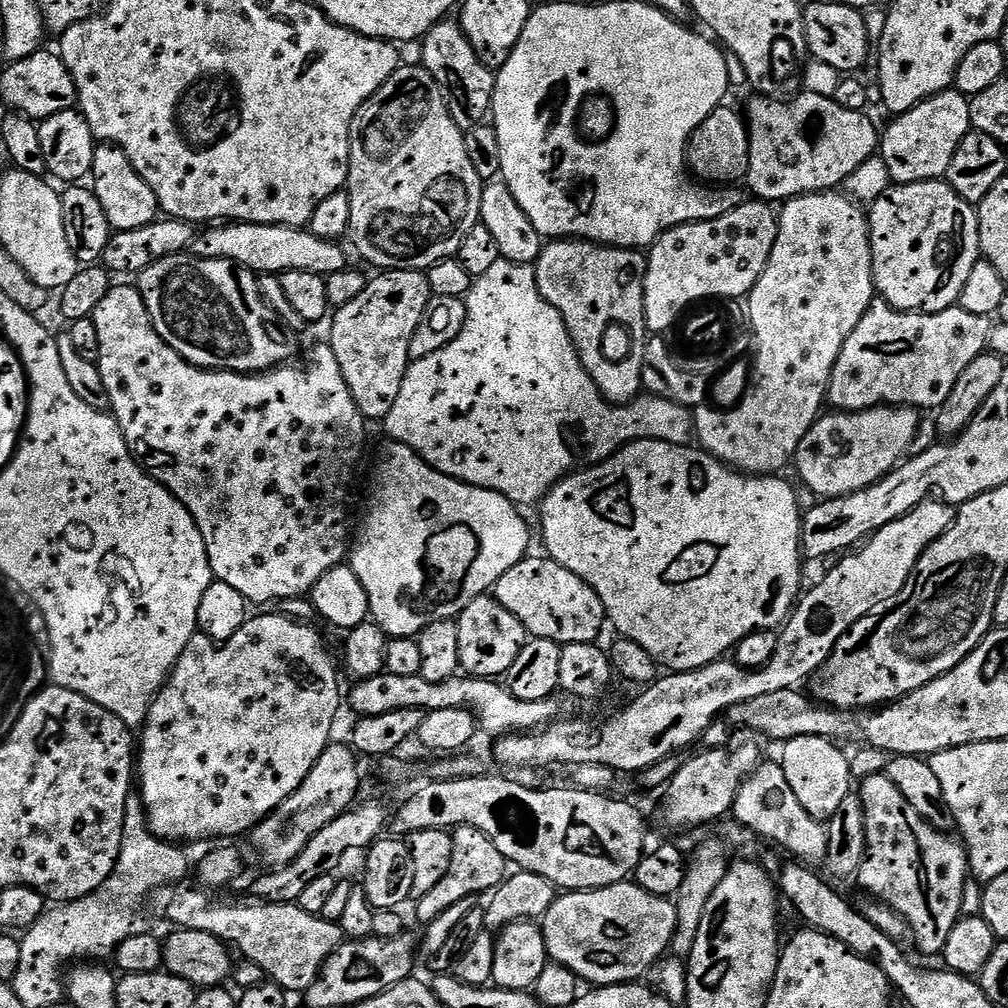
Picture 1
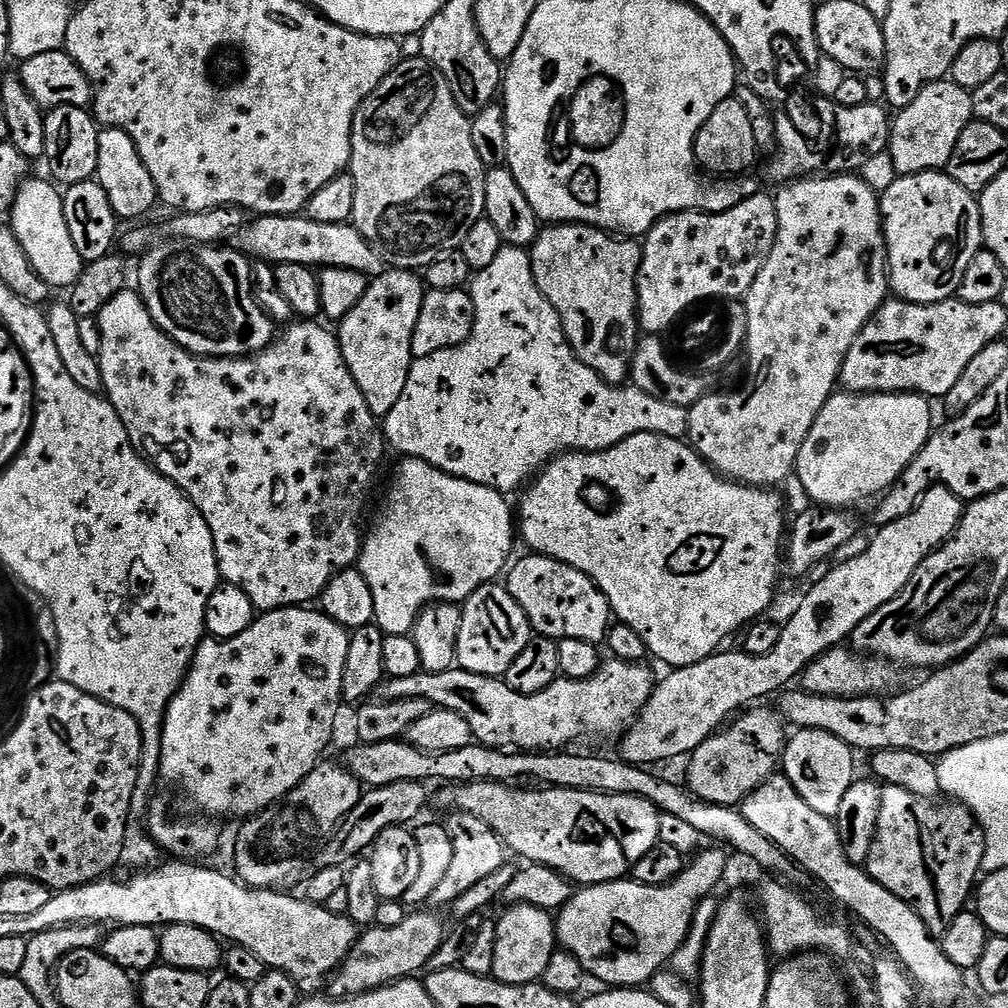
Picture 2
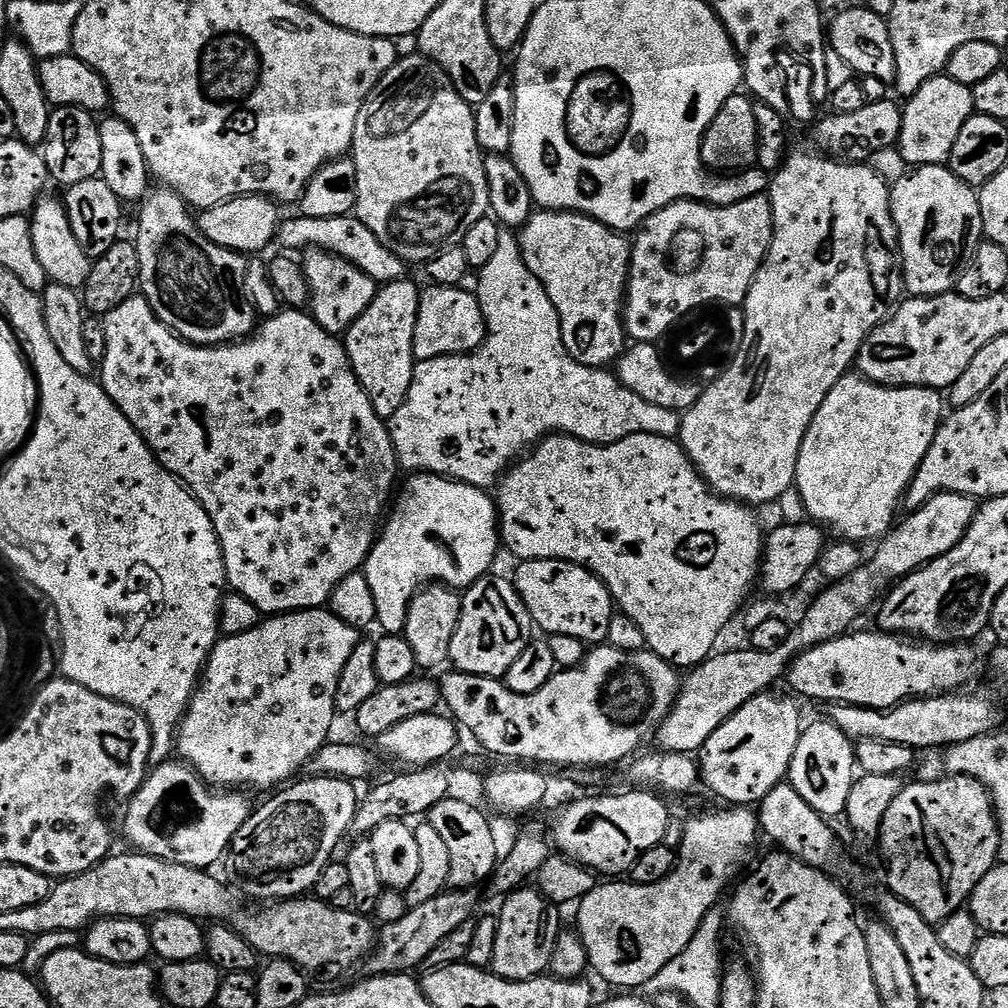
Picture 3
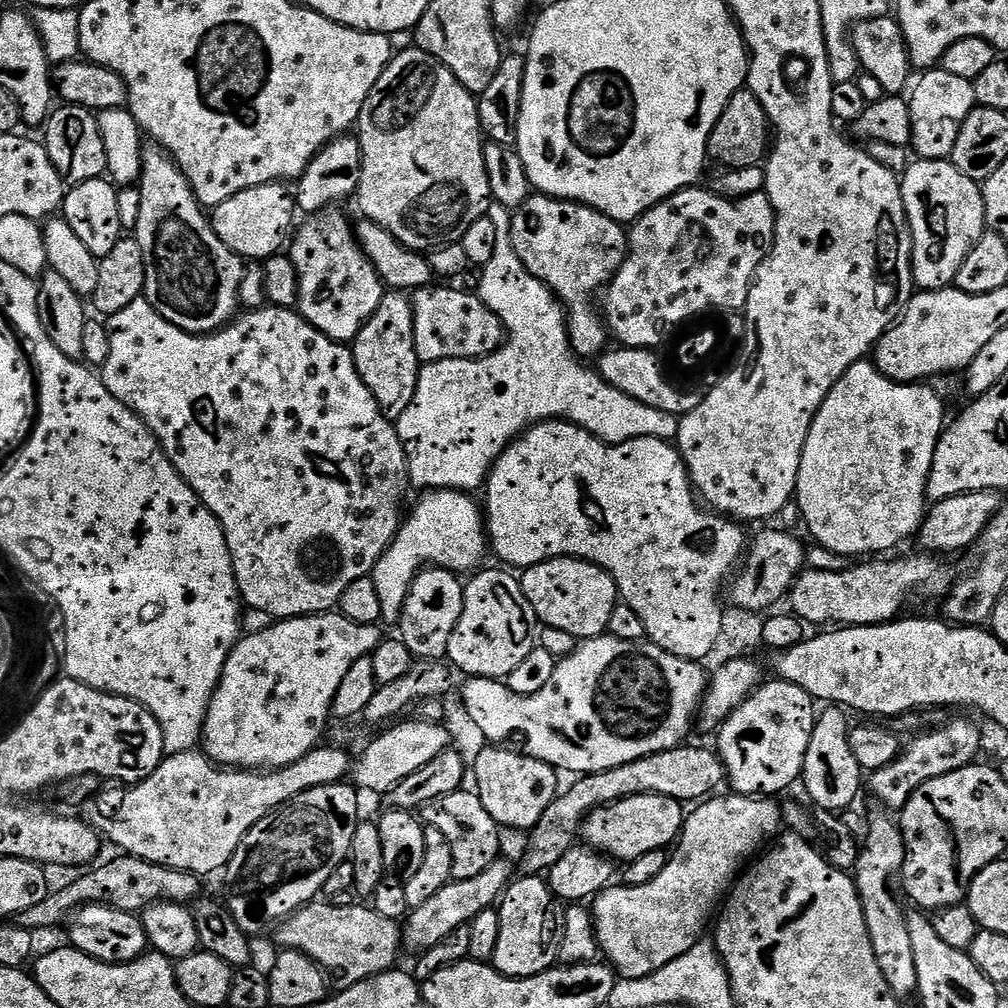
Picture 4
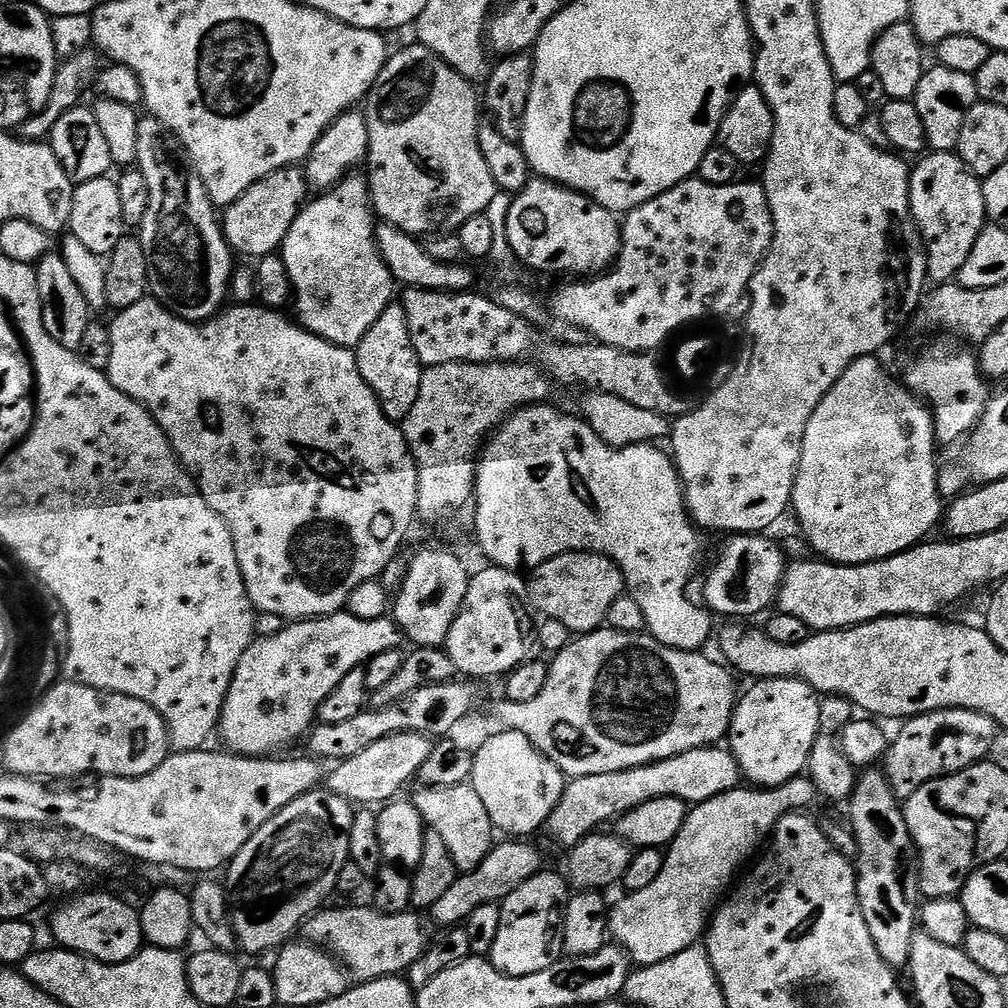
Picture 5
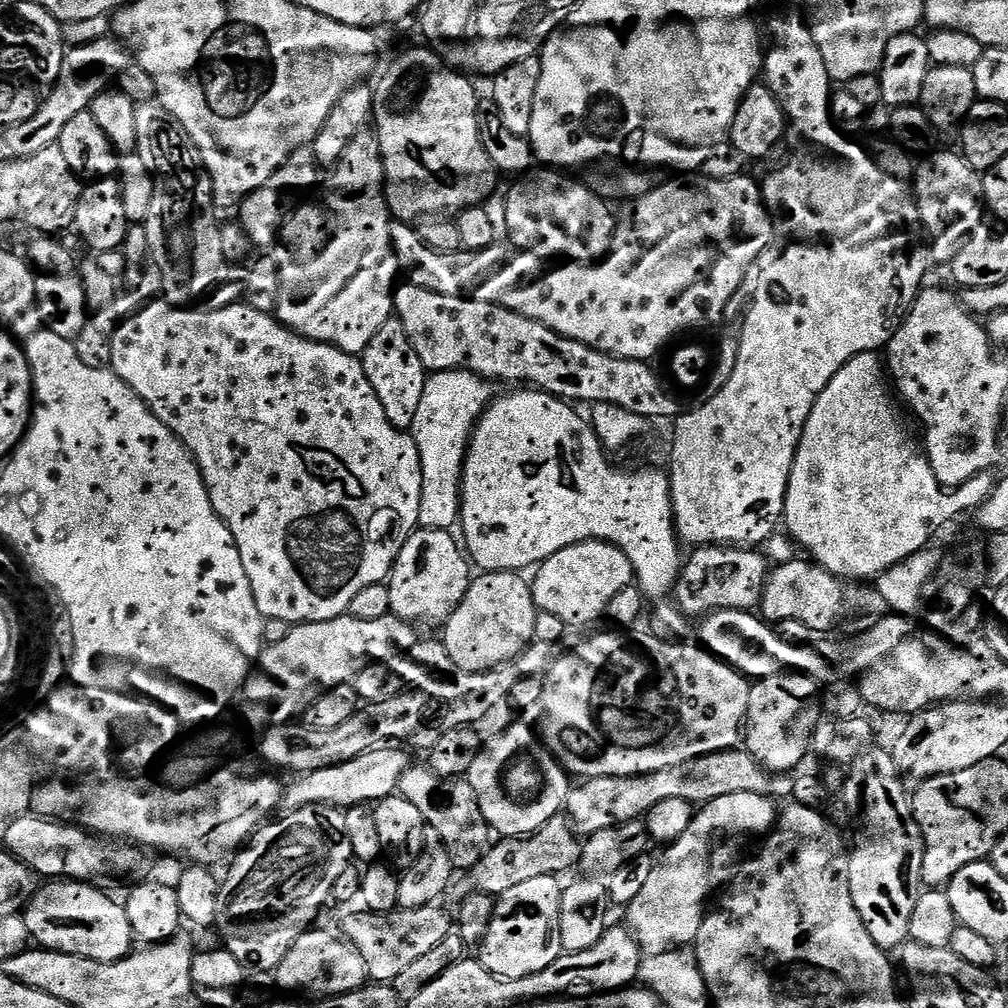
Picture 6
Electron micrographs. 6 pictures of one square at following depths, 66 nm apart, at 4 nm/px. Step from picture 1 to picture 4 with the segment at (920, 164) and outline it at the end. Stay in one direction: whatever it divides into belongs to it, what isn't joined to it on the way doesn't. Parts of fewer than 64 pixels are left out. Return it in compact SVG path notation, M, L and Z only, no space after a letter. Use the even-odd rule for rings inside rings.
M939 66L921 76L924 77L920 81L915 81L916 89L915 84L911 89L912 96L907 97L912 127L910 148L922 160L947 160L954 150L954 142L958 142L958 130L962 130L962 122L966 122L966 114L978 106L974 86L966 78L946 74L946 70Z

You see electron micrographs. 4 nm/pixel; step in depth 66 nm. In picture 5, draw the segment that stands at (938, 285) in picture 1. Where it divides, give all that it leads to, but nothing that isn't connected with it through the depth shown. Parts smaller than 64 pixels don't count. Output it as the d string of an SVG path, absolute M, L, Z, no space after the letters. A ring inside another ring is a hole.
M929 151L911 169L910 202L912 217L920 227L924 241L926 272L936 282L948 282L959 277L962 262L966 262L978 234L984 228L988 211L984 201L983 183L967 168L955 152Z

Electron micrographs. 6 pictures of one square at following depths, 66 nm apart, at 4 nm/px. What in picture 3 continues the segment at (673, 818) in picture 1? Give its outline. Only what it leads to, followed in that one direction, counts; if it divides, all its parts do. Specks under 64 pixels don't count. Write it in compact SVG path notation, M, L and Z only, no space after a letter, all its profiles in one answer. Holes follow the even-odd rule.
M765 694L756 696L746 706L731 713L716 724L714 734L705 742L698 756L700 775L703 787L708 787L716 796L729 800L732 806L756 806L770 794L779 784L788 780L788 771L794 758L794 750L798 750L802 723L800 724L800 708L791 695L780 697Z

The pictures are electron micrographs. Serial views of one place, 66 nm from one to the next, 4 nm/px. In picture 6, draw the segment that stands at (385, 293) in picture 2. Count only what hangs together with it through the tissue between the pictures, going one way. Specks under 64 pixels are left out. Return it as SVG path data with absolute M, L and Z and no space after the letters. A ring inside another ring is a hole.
M395 318L388 320L386 326L370 338L370 346L366 346L362 359L366 378L370 378L370 386L374 386L374 394L378 394L386 410L386 418L390 418L395 428L411 429L414 414L418 414L418 406L422 403L422 390L429 373L422 358L418 358L418 350L414 350L414 346L410 346L410 338L406 338L406 326Z

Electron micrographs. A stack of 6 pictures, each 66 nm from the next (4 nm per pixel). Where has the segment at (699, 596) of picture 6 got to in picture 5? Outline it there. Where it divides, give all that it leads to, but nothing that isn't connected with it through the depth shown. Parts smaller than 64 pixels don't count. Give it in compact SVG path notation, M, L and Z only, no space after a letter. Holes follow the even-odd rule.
M732 534L725 539L728 541L721 546L716 561L704 576L702 604L709 613L717 617L733 616L733 621L744 622L747 616L763 617L769 611L767 608L776 604L786 559L783 550L770 537L768 534Z

